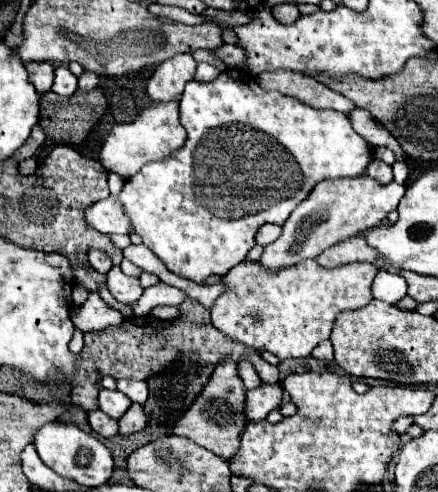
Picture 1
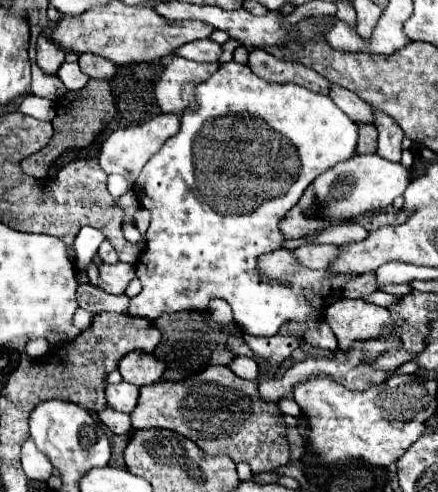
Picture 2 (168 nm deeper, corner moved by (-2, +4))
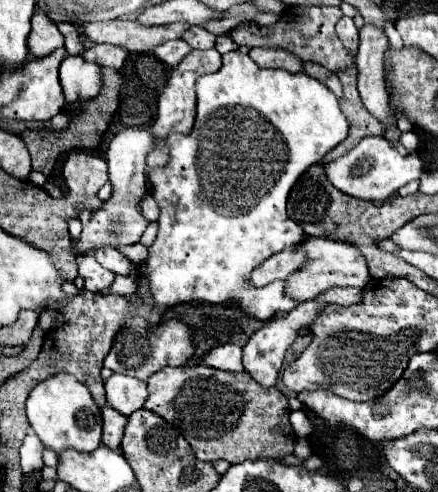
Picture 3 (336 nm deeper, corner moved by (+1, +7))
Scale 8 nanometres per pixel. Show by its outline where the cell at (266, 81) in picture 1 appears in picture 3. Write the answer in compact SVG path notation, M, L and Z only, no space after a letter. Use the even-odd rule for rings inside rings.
M252 48L248 54L260 68L282 68L290 74L300 74L302 72L302 62L286 50Z

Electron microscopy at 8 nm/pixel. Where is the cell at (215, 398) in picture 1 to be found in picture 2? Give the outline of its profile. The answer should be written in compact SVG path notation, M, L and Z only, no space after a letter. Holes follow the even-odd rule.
M225 365L207 367L183 381L143 385L131 421L133 429L171 429L203 447L207 455L227 455L235 463L247 463L253 473L273 471L289 463L287 425L279 405L263 403L259 399L259 385L239 379Z

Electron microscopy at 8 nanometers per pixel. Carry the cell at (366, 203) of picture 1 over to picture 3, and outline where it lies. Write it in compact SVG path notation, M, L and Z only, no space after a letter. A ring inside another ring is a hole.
M368 136L362 138L356 148L352 148L346 156L336 158L326 164L326 178L334 188L340 192L360 198L360 200L370 200L370 202L384 202L392 194L396 194L404 184L418 180L422 174L422 162L416 154L400 156L384 136Z

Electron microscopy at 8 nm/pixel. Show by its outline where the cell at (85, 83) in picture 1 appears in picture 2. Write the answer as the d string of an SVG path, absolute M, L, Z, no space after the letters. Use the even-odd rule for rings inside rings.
M83 53L79 57L79 67L85 75L93 77L93 79L111 79L115 75L115 63L109 63L109 59L91 55L91 53Z

